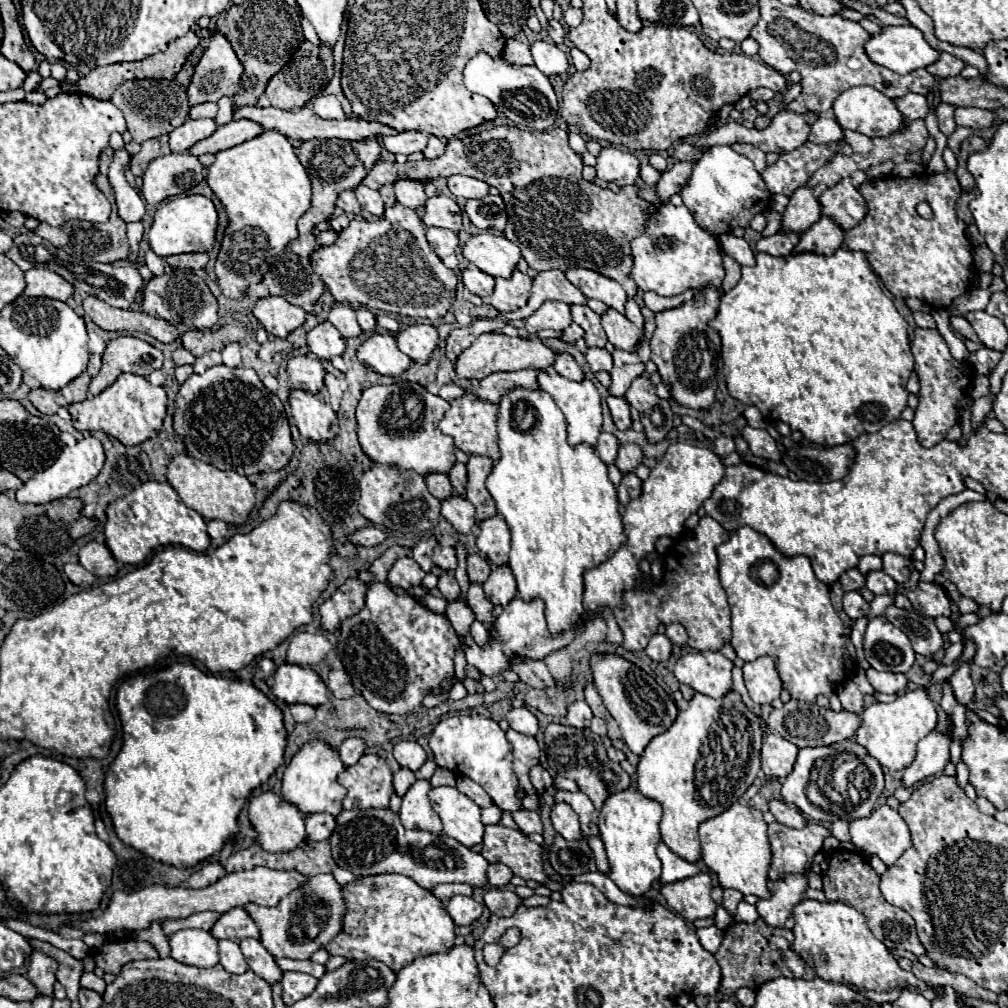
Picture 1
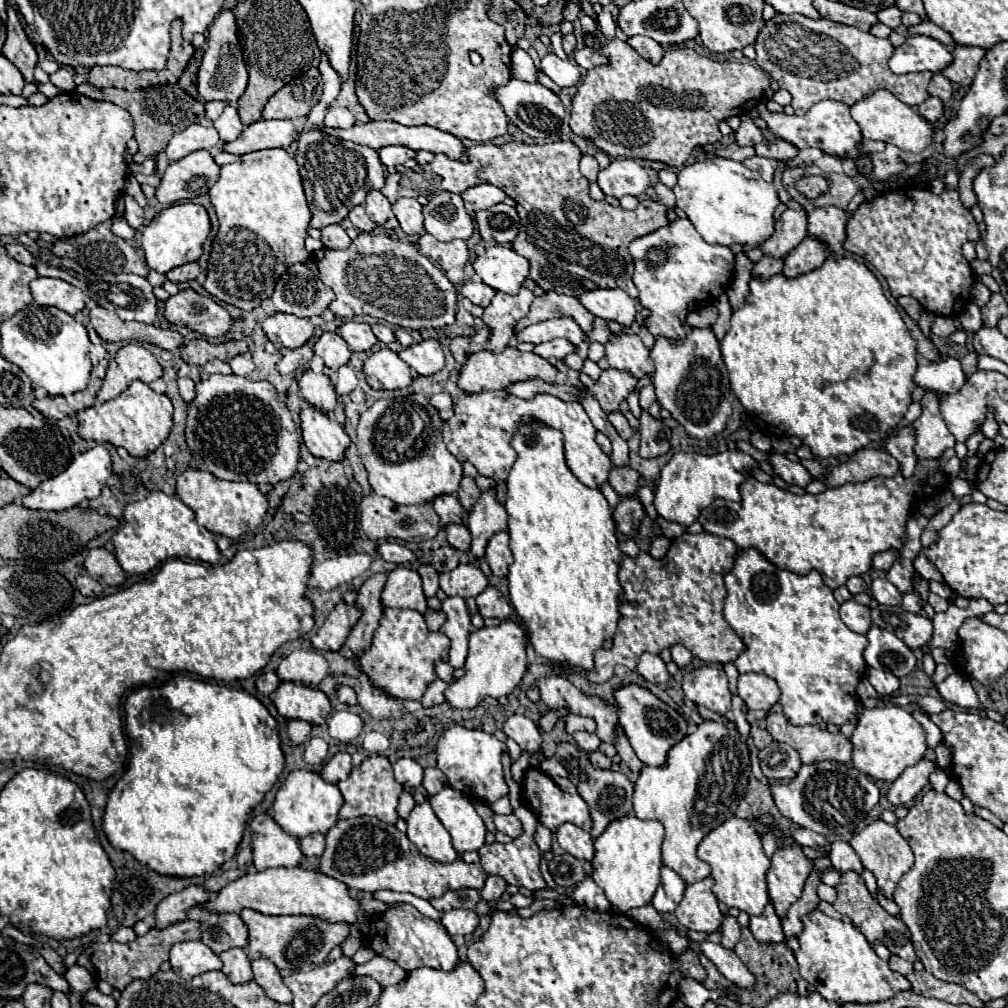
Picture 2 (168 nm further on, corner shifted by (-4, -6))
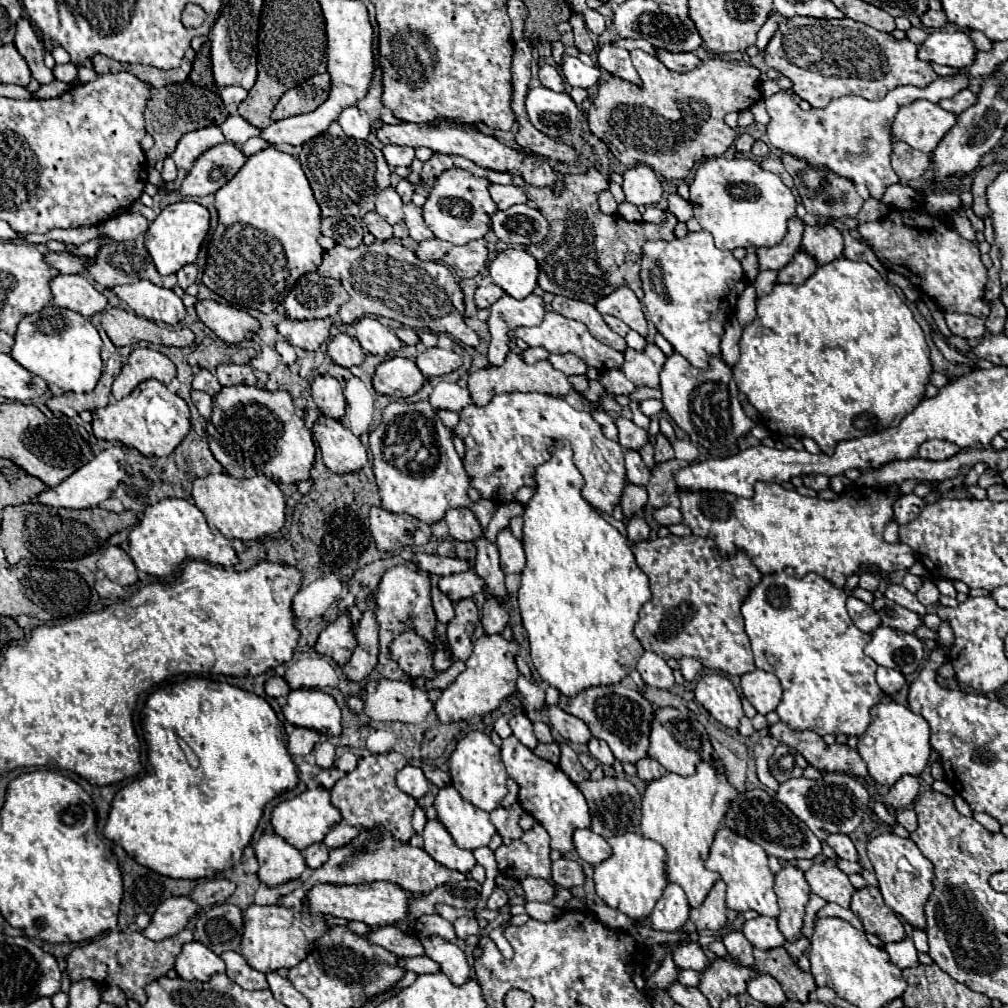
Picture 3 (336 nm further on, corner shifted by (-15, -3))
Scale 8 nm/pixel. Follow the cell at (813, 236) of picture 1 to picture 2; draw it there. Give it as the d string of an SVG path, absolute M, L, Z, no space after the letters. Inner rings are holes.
M804 238L798 248L794 248L786 258L784 258L784 268L782 276L784 278L796 278L800 274L806 274L810 270L816 270L824 264L828 258L828 250L820 246L820 242L812 242L812 238Z

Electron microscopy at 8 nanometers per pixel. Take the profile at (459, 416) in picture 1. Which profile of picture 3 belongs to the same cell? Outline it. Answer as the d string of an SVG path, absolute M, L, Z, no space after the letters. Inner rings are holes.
M517 391L493 395L487 407L471 403L461 409L461 421L455 427L455 435L465 443L467 455L463 463L471 487L475 487L485 499L495 497L501 503L511 503L519 487L533 487L533 469L549 459L547 445L571 445L573 461L585 479L581 493L603 513L613 511L627 483L623 447L599 431L599 423L595 423L589 411L573 409L563 397Z

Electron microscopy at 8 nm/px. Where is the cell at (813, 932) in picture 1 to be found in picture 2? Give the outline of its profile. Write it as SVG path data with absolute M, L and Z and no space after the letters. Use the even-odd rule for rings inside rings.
M820 910L802 918L804 930L798 936L800 952L796 954L802 978L816 988L816 992L830 1002L856 1002L872 1004L892 998L892 994L908 990L908 980L888 968L888 962L880 960L864 934L848 920L836 920Z

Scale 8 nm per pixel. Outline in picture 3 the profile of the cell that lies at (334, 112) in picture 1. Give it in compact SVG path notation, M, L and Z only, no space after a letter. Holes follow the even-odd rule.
M355 105L343 109L343 113L339 115L337 123L341 125L343 133L347 137L353 137L353 139L367 139L369 133L371 133L371 119L369 119L369 115L365 111L357 109Z

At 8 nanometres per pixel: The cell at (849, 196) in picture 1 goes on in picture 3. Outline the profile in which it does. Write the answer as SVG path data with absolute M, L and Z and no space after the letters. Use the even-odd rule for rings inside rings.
M831 223L807 225L801 247L809 255L813 255L819 265L831 263L843 255L843 233Z

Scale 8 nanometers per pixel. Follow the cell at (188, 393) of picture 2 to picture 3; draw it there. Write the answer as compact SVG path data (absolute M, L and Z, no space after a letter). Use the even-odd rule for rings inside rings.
M191 391L191 399L193 399L193 403L195 403L195 407L199 409L199 413L205 417L205 419L209 419L209 415L211 415L211 405L213 405L213 401L211 401L211 395L209 393L205 393L205 391Z

